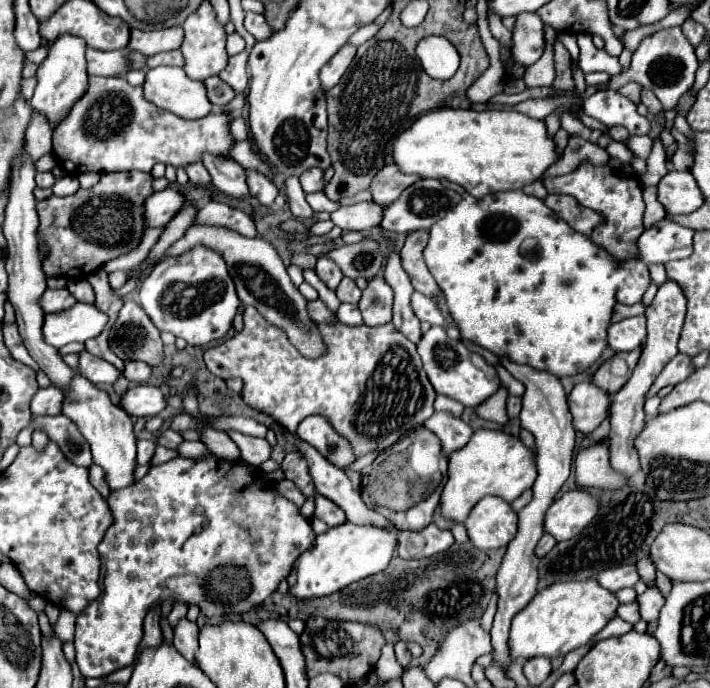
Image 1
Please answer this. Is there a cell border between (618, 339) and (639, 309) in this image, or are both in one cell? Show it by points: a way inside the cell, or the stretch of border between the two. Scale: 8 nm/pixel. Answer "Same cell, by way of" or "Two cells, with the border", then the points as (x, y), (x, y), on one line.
Two cells, with the border (612, 324), (618, 323), (619, 321), (623, 321), (623, 319), (629, 319), (629, 317), (637, 317), (639, 315), (645, 314)

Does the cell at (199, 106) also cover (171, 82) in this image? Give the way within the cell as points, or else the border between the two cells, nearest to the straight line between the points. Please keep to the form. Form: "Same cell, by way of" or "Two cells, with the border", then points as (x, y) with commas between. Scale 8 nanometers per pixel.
Same cell, by way of (178, 101)

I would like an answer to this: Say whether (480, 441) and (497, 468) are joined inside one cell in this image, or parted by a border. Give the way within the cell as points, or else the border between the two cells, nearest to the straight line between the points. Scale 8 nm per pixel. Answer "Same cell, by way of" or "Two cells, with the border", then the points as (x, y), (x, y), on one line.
Same cell, by way of (492, 454)

